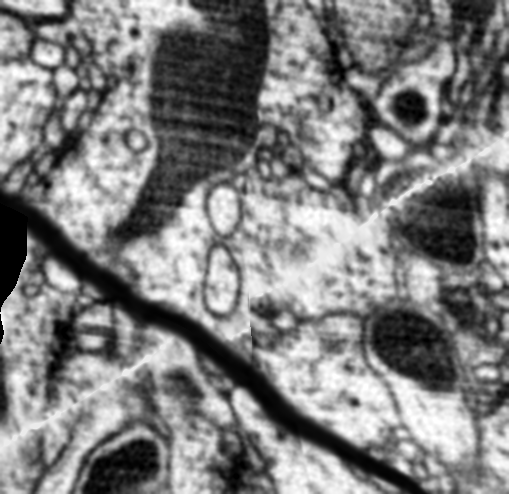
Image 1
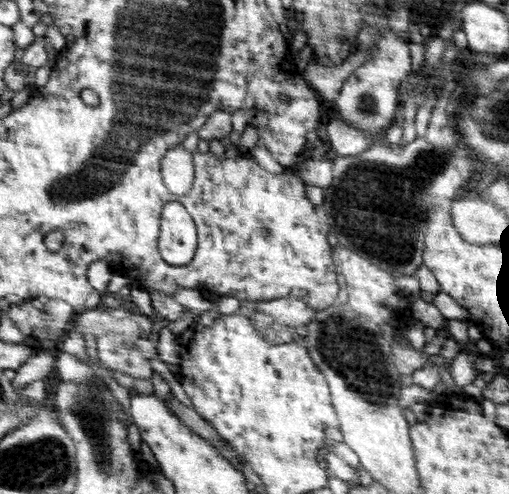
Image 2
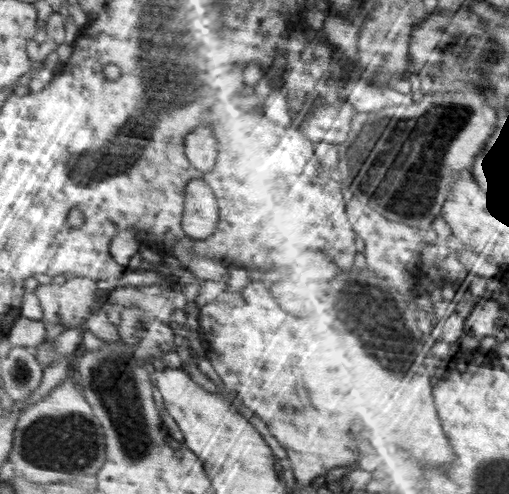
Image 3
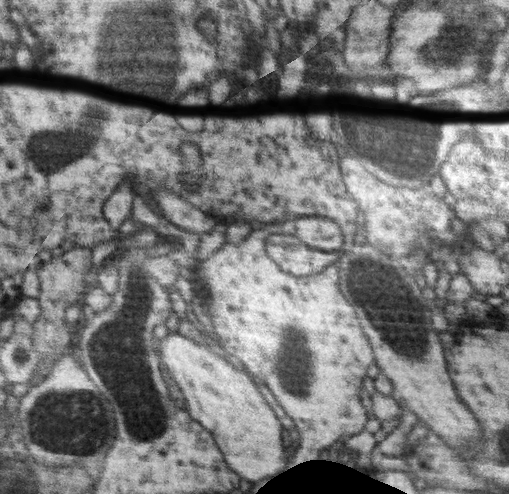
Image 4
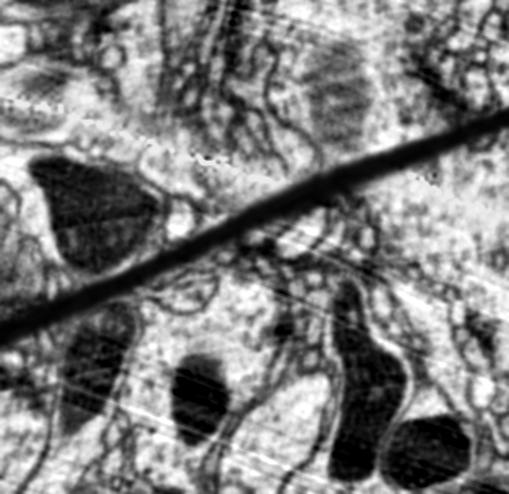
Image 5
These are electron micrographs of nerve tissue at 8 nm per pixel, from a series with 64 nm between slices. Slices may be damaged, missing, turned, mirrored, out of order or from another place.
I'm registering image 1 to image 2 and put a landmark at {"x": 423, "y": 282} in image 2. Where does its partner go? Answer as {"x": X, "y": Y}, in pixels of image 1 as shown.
{"x": 486, "y": 276}

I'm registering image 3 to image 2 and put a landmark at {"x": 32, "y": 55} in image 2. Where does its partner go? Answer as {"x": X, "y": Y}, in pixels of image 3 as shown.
{"x": 51, "y": 33}

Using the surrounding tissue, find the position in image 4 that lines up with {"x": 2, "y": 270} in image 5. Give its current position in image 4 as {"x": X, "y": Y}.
{"x": 496, "y": 167}

